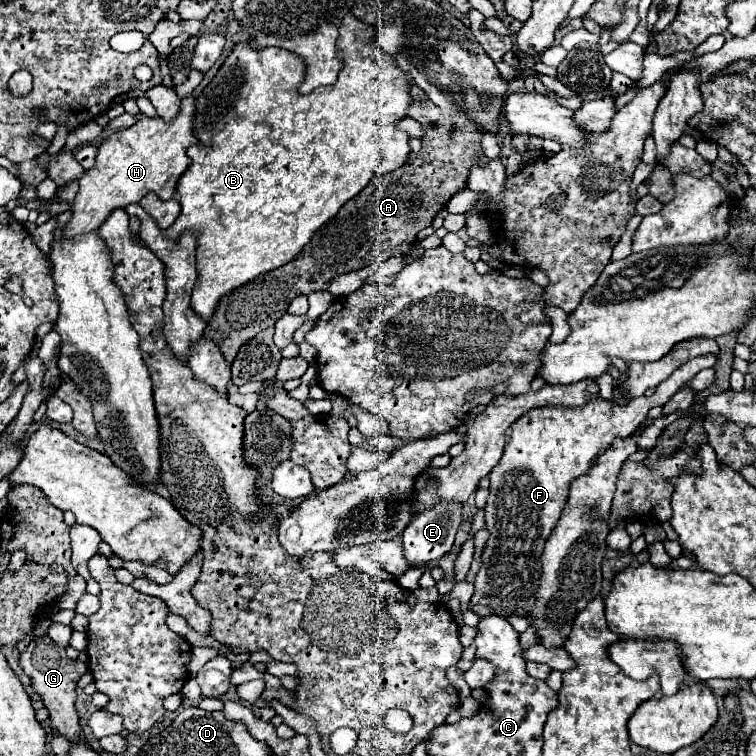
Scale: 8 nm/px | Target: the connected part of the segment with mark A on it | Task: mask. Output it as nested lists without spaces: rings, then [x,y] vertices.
[[[412,93],[412,97],[414,103],[410,115],[426,127],[418,155],[410,153],[406,165],[388,175],[374,177],[364,191],[350,199],[336,217],[314,233],[310,243],[306,243],[300,255],[290,263],[220,297],[218,307],[204,329],[204,337],[220,347],[228,363],[234,361],[238,349],[248,339],[266,327],[272,327],[288,311],[288,303],[294,297],[328,289],[330,281],[338,275],[404,255],[416,241],[418,231],[428,227],[436,213],[466,187],[470,169],[474,165],[488,165],[488,157],[484,157],[480,145],[482,133],[464,111],[454,111],[450,117],[444,117],[426,93]]]

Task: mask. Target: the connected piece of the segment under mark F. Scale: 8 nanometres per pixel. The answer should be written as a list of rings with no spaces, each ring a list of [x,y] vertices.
[[[716,355],[712,357],[696,357],[682,367],[678,367],[672,377],[662,381],[656,387],[656,393],[652,397],[636,397],[628,405],[620,407],[612,401],[606,401],[598,395],[588,397],[588,403],[584,407],[562,407],[562,405],[546,405],[546,407],[536,407],[528,413],[524,413],[520,419],[512,423],[512,437],[504,447],[504,455],[500,463],[490,471],[490,497],[486,503],[486,529],[490,531],[490,539],[486,549],[482,551],[482,567],[476,575],[474,583],[474,595],[472,603],[474,605],[488,605],[494,607],[498,615],[510,617],[510,615],[520,615],[526,617],[528,609],[532,609],[534,593],[540,585],[540,553],[544,549],[544,541],[550,537],[556,521],[560,519],[560,513],[566,505],[568,489],[570,483],[588,473],[588,469],[596,463],[596,457],[608,449],[612,443],[612,437],[628,437],[628,433],[634,433],[634,429],[644,421],[648,415],[648,409],[656,405],[664,405],[684,383],[688,383],[698,371],[706,367],[716,365]]]

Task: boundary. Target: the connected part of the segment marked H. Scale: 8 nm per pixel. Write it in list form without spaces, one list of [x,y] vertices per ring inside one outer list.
[[[186,97],[182,99],[180,117],[176,117],[176,123],[172,125],[160,121],[160,117],[150,119],[146,115],[138,115],[138,123],[134,127],[112,133],[98,147],[96,165],[88,169],[78,181],[80,189],[72,203],[72,217],[66,223],[64,235],[72,239],[82,233],[98,231],[112,211],[124,209],[130,203],[140,203],[150,191],[154,191],[162,201],[172,199],[178,179],[190,167],[190,157],[186,155],[186,149],[190,145],[196,145],[192,133],[192,113],[194,97]]]

